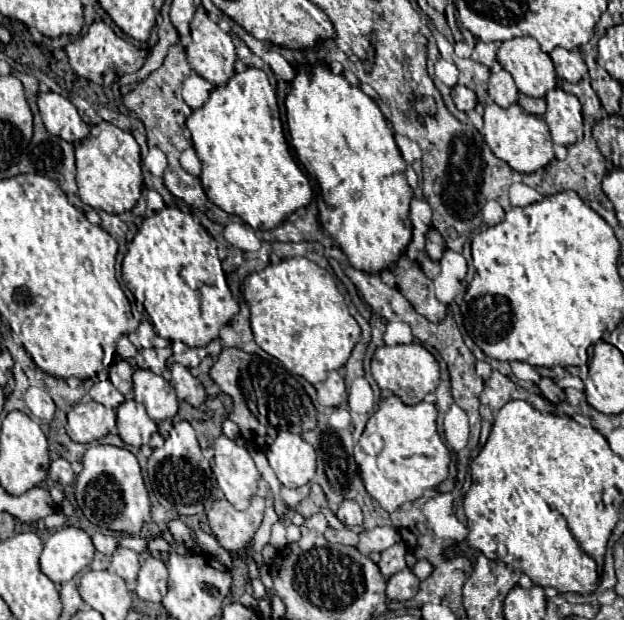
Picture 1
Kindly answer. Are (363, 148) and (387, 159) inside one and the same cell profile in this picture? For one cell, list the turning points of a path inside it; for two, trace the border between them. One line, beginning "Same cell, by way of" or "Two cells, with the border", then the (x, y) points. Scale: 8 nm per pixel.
Same cell, by way of (377, 162)

